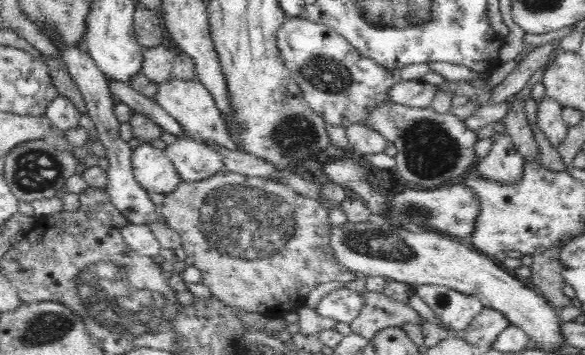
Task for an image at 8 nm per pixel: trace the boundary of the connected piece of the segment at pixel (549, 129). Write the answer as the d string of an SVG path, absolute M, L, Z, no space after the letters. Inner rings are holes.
M544 99L542 105L538 105L538 127L550 141L552 149L562 149L568 141L568 125L564 123L562 117L562 105L554 99Z

